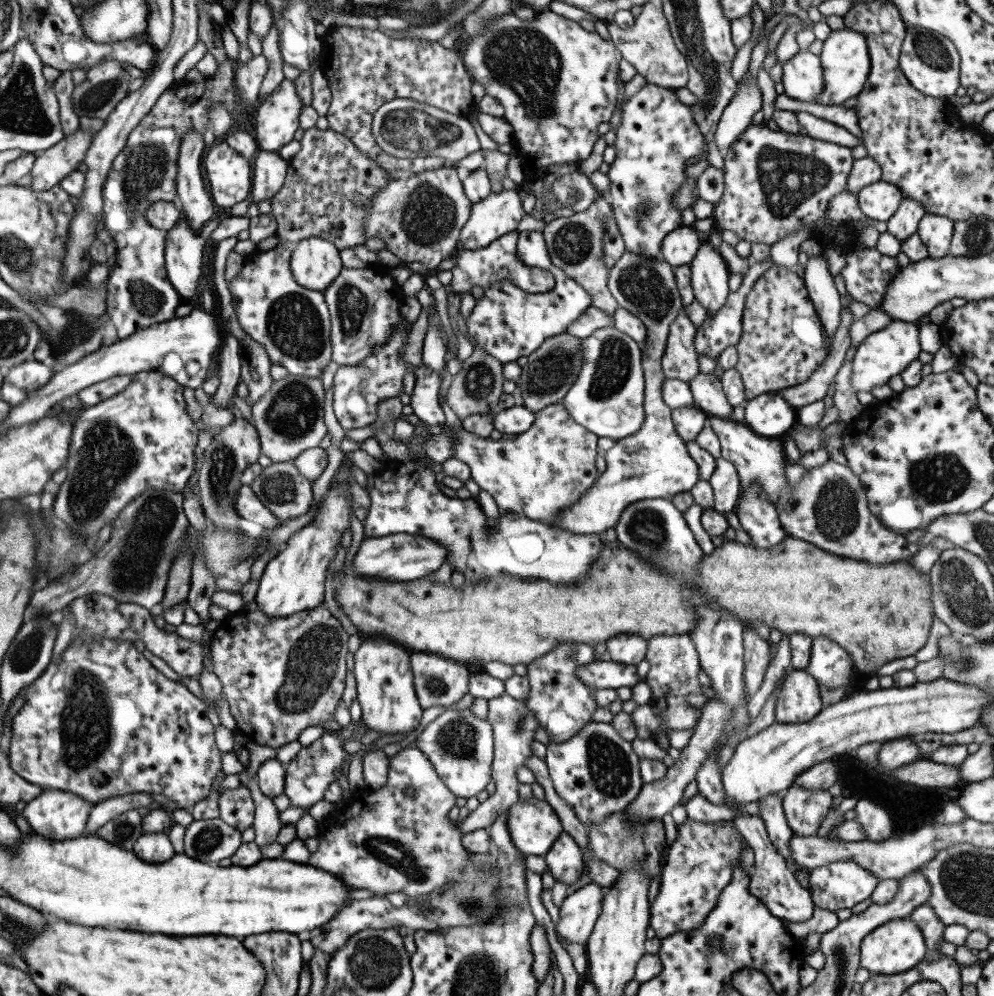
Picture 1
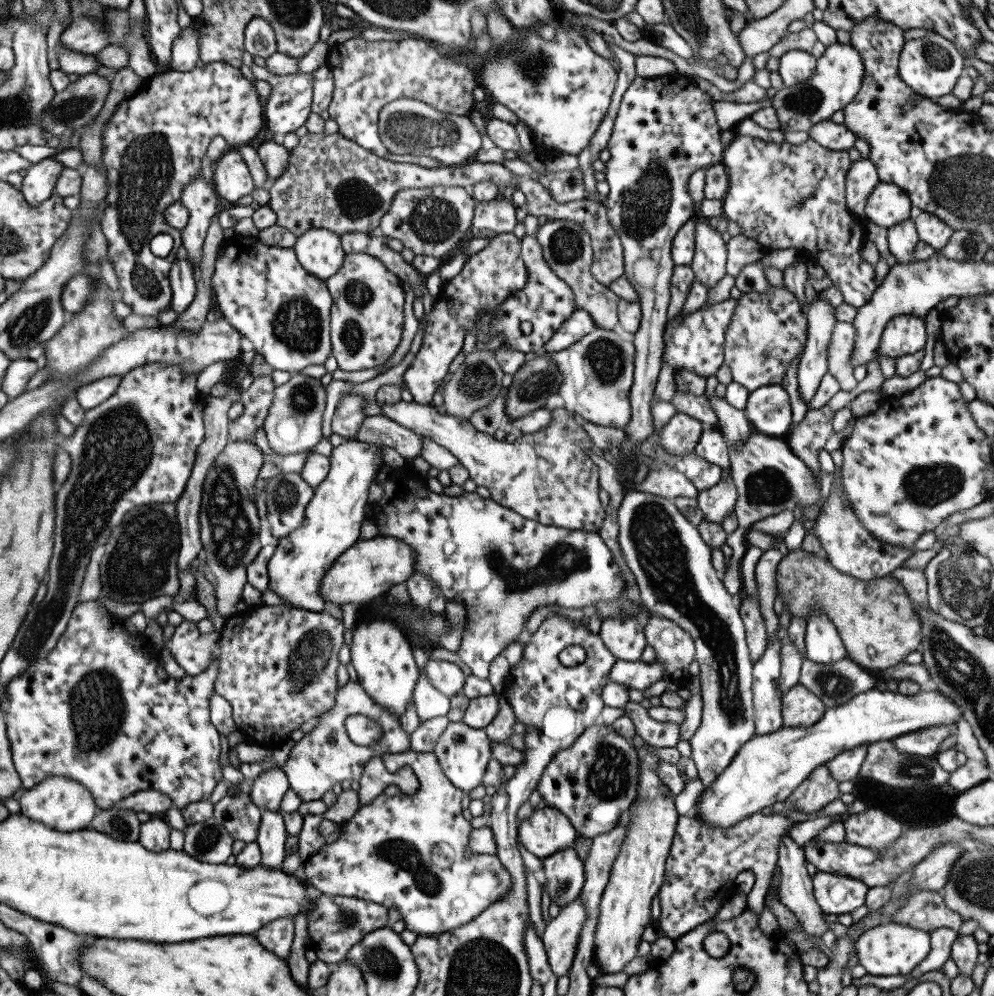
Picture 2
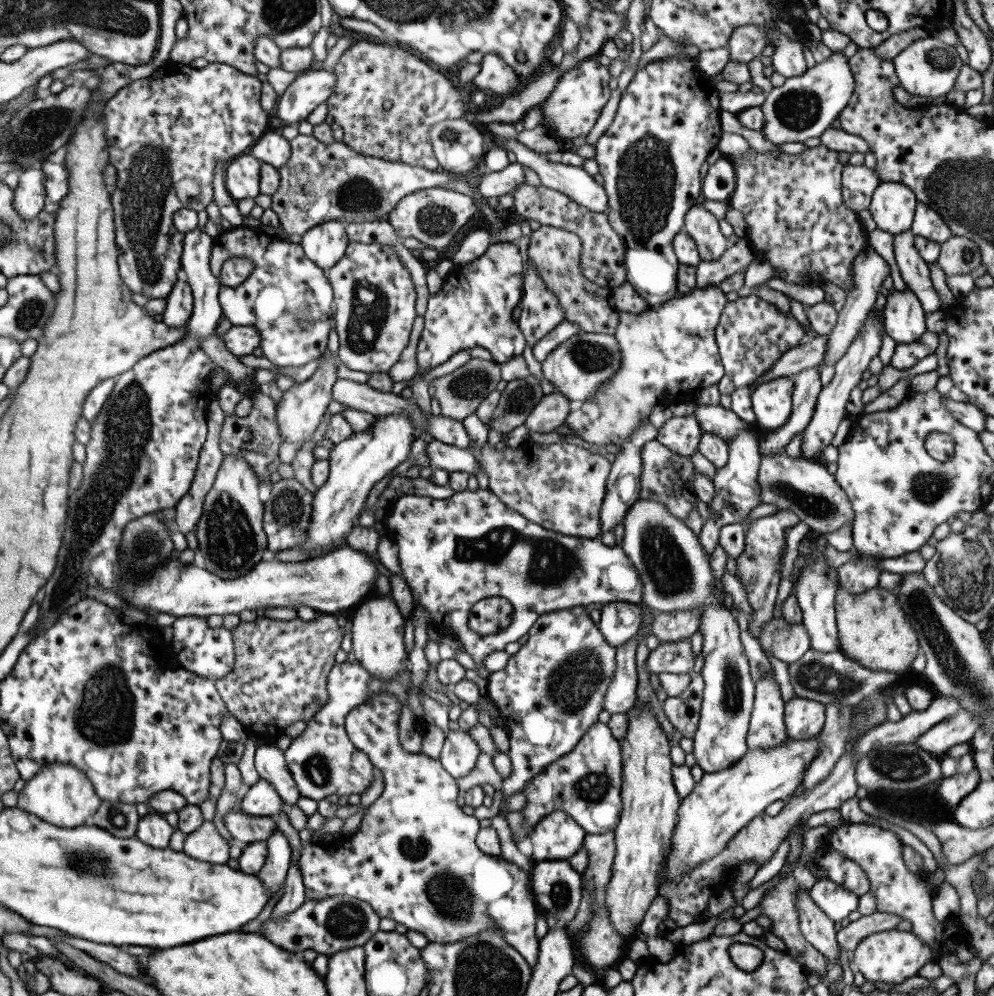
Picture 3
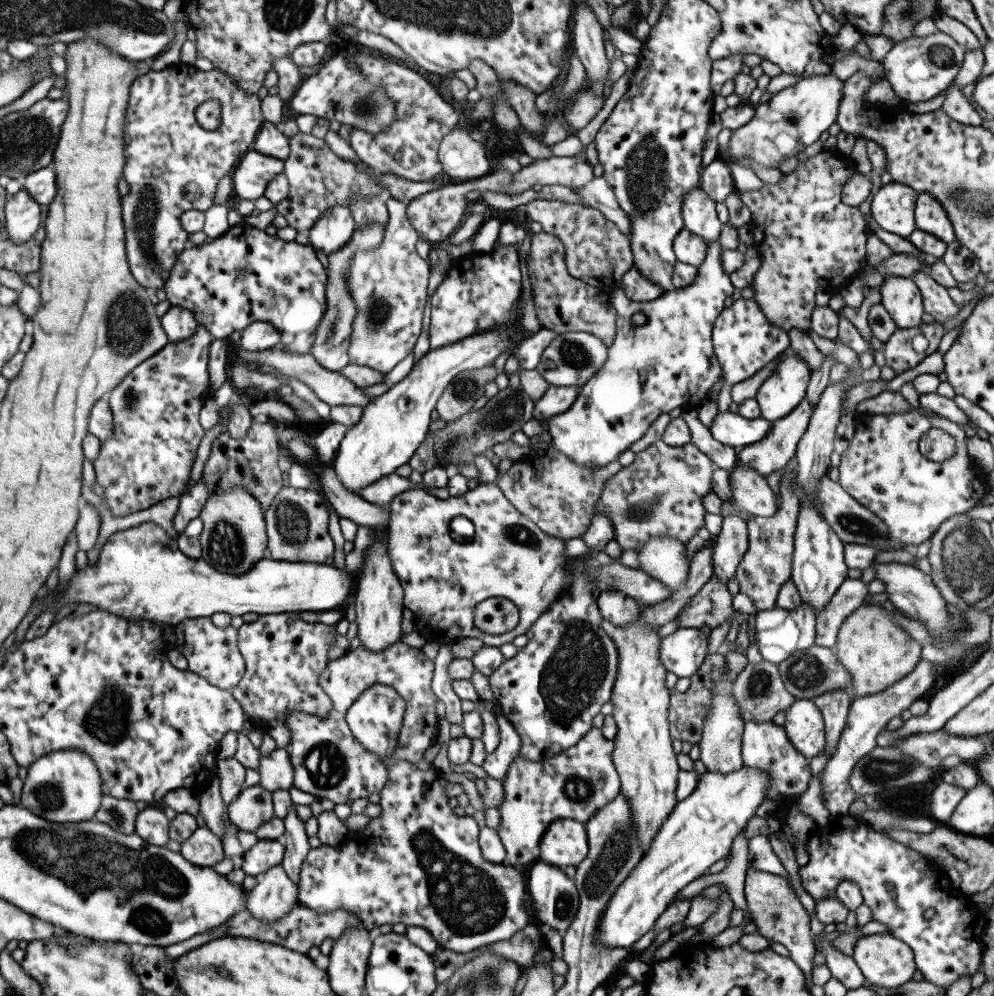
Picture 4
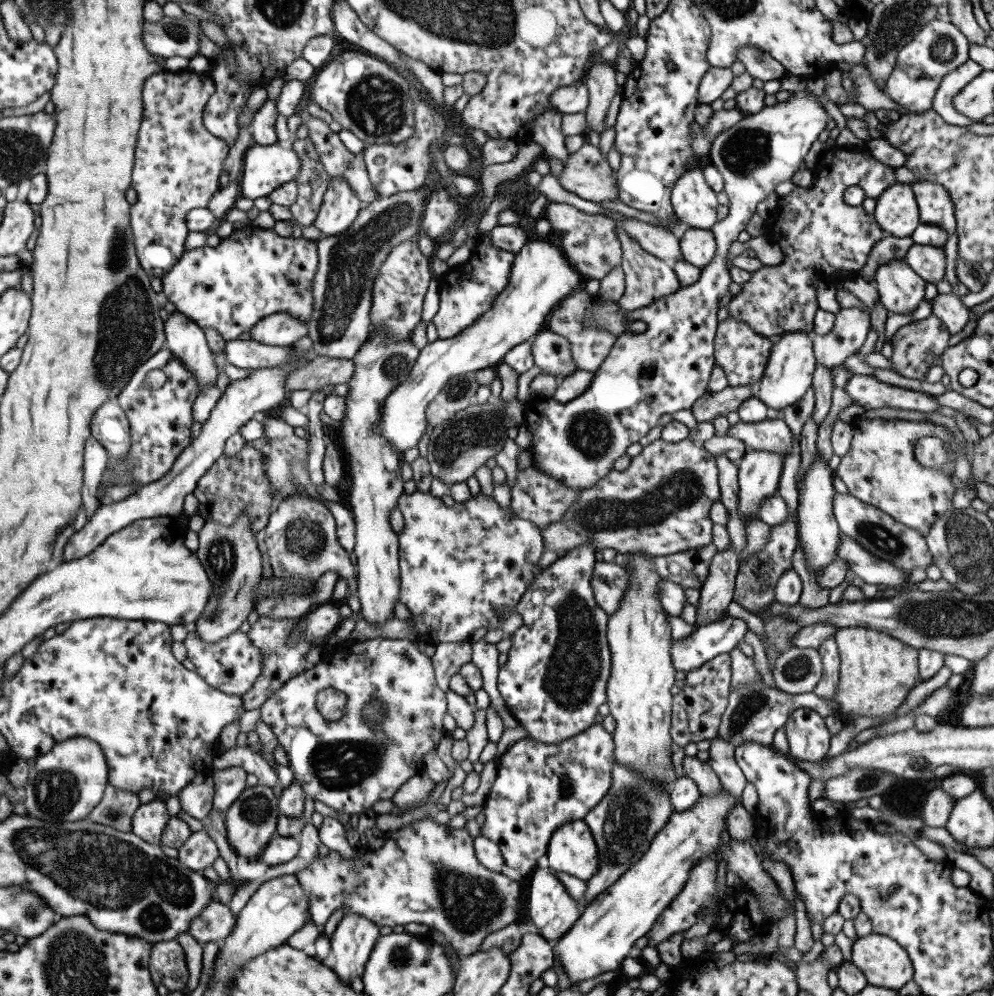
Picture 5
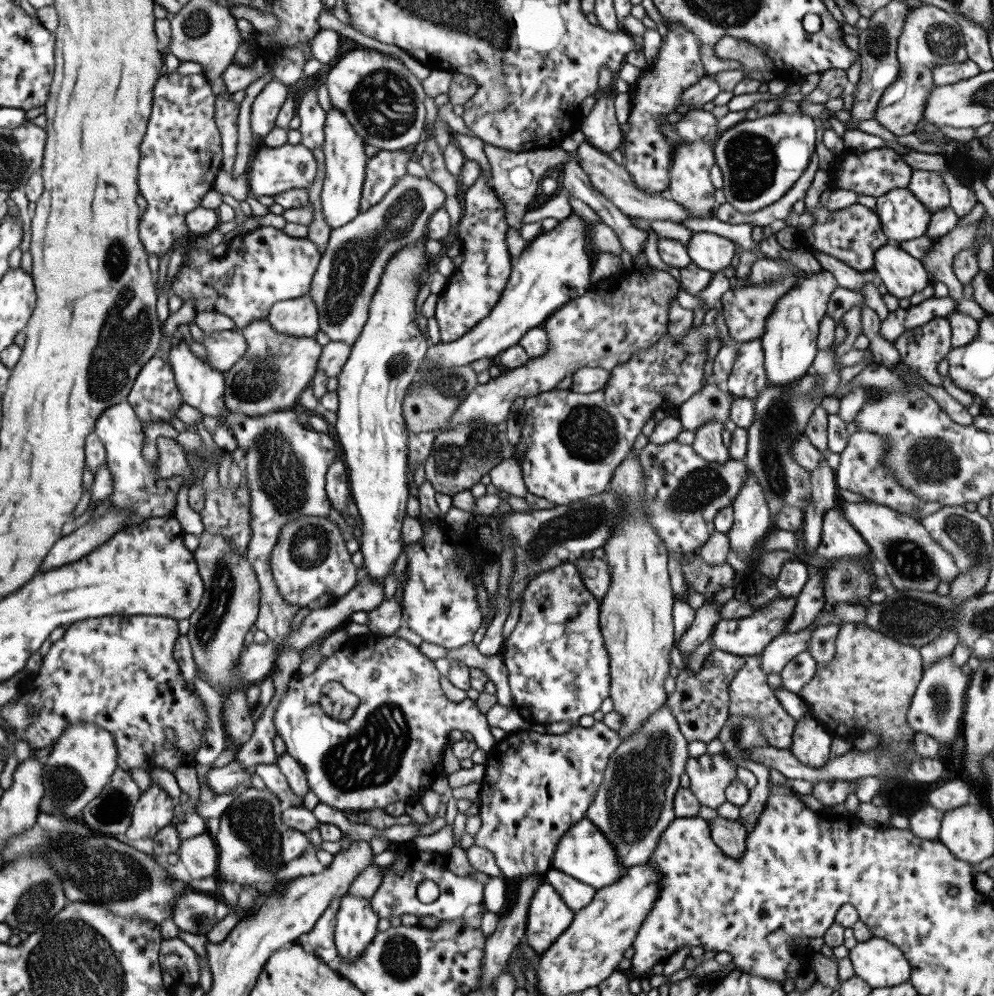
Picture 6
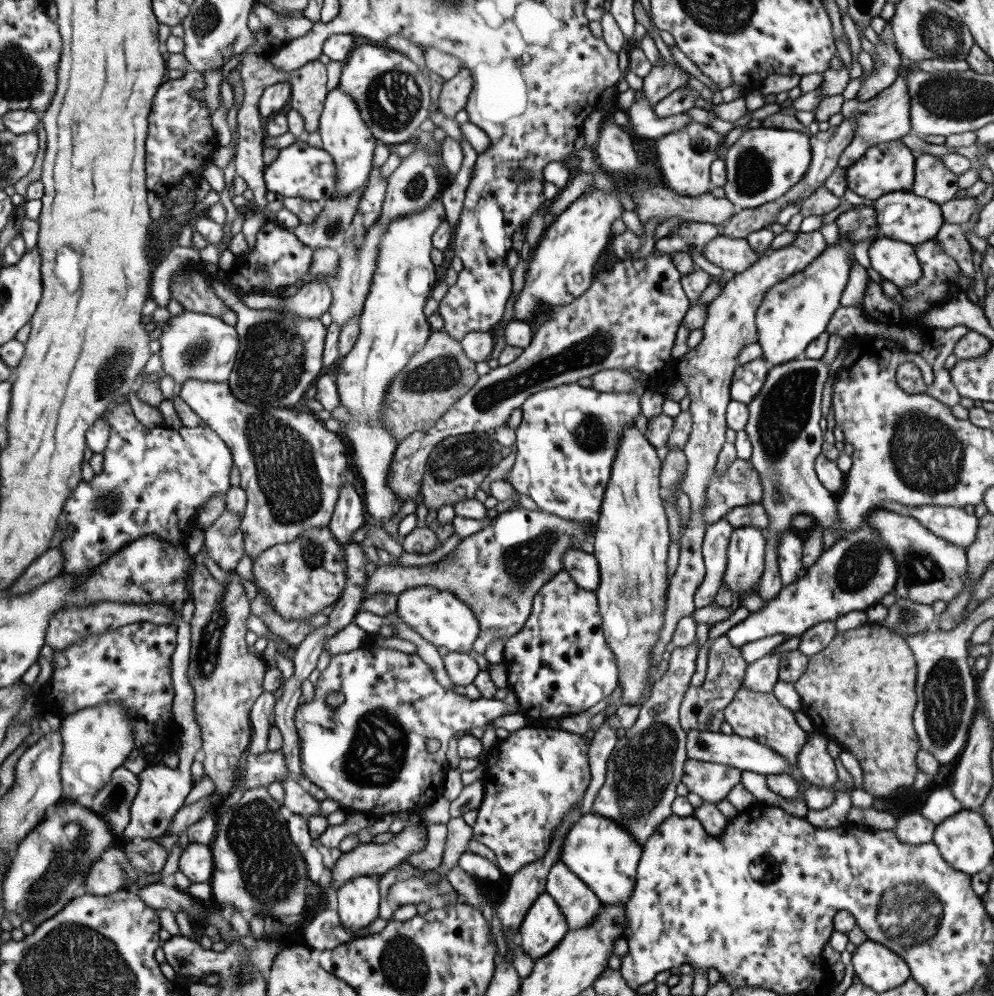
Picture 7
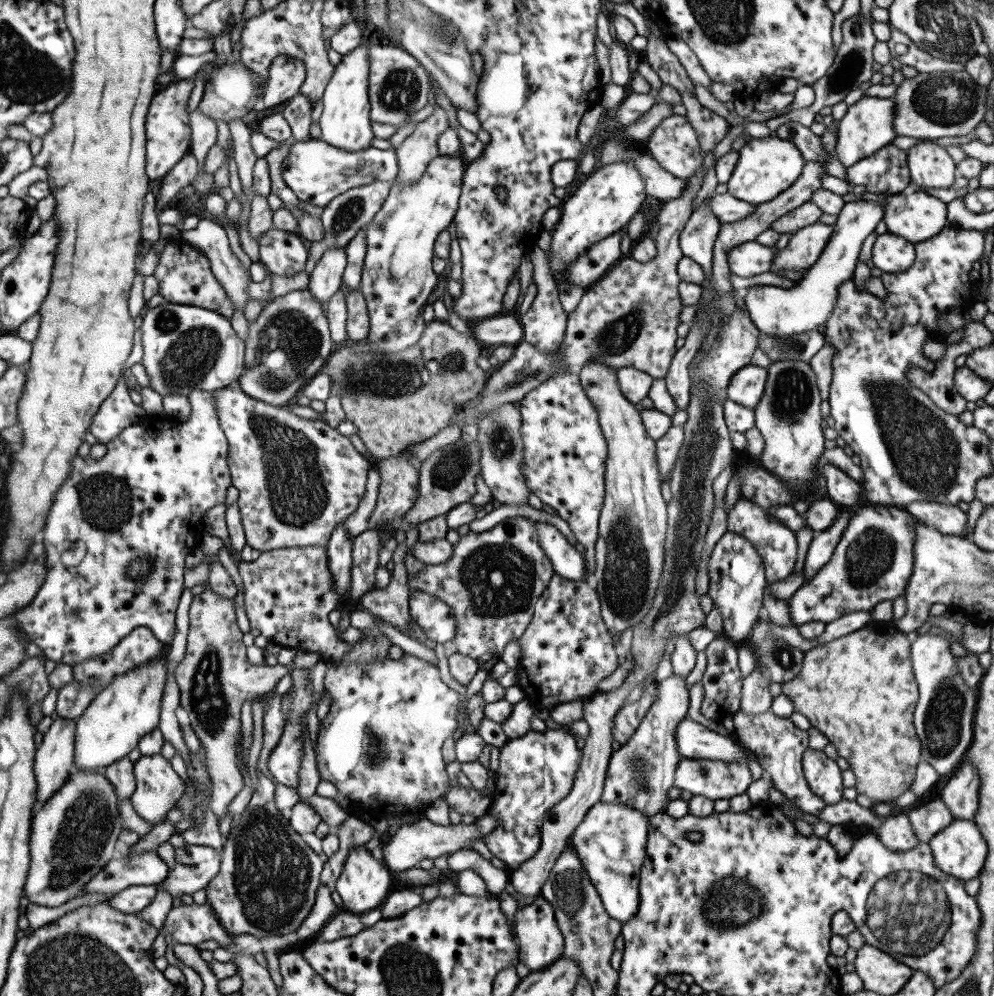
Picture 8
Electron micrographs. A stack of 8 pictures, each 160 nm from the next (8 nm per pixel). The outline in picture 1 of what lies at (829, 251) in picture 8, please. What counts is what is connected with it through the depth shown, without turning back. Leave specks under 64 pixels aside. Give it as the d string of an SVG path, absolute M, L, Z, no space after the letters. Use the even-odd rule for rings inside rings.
M764 392L746 401L743 423L759 436L781 438L796 421L795 409L780 392Z

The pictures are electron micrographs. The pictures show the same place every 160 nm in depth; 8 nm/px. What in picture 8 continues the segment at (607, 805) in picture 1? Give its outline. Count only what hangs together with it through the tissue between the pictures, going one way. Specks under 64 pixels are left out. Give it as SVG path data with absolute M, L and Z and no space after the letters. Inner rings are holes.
M546 729L541 733L529 730L519 738L506 740L500 748L486 818L490 828L481 840L492 856L505 864L507 871L515 870L539 848L539 830L545 812L569 792L580 756L574 738L563 729Z

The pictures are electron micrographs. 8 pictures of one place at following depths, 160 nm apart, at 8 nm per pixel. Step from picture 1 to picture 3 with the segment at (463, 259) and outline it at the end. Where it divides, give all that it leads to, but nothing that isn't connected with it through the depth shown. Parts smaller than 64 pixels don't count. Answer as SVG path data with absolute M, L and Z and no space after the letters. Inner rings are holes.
M501 242L490 244L487 251L473 262L465 264L463 268L452 268L443 277L443 284L434 295L428 297L426 311L422 316L423 329L416 345L416 363L421 372L427 372L449 360L455 352L467 350L474 346L481 346L492 356L498 365L511 360L511 357L521 355L525 348L525 338L519 332L516 321L516 310L522 298L521 254L515 242Z

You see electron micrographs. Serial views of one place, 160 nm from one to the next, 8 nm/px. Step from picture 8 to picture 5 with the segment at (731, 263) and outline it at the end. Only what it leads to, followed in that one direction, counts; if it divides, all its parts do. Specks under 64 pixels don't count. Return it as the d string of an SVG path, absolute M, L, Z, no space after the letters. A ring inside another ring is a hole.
M687 228L678 233L678 242L681 261L701 270L713 260L716 243L710 230Z

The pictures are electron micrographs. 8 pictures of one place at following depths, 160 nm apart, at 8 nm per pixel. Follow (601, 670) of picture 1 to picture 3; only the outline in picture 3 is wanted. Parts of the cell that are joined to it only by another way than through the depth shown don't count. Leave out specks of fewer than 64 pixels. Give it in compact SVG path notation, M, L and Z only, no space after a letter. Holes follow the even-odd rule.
M689 639L659 643L650 650L645 661L648 674L686 674L693 667Z

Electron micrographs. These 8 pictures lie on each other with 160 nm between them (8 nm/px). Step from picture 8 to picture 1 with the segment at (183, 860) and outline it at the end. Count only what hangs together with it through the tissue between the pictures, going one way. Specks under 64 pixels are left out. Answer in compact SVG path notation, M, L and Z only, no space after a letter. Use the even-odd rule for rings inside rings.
M219 818L192 820L184 828L182 853L193 860L215 864L229 858L241 843L240 832Z

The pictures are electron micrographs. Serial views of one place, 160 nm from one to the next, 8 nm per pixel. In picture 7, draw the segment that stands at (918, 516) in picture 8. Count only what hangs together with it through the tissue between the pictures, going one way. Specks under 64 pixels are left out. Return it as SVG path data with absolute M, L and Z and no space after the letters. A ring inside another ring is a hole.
M925 505L908 507L905 514L919 521L927 530L951 544L966 549L974 541L978 519L953 506Z

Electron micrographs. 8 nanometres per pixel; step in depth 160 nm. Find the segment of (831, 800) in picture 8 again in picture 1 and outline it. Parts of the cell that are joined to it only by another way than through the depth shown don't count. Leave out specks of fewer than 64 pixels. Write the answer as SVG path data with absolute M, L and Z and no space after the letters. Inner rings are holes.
M793 669L781 681L775 707L774 721L785 724L799 724L812 720L821 711L819 688L806 670Z

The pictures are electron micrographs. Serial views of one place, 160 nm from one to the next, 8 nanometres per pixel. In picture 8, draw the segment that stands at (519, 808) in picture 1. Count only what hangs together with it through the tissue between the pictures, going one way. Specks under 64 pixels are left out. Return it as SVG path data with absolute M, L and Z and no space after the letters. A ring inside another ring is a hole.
M597 802L573 830L569 844L575 849L605 912L620 923L635 916L639 906L638 874L644 861L647 816L627 804Z

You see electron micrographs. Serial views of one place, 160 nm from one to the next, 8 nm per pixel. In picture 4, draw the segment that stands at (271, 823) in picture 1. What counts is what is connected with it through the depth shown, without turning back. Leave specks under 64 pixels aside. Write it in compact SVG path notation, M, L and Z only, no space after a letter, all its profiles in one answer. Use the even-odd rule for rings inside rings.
M280 864L256 874L256 884L246 894L244 908L251 912L251 916L264 922L274 922L278 918L283 918L284 913L289 912L296 905L296 884L285 874Z

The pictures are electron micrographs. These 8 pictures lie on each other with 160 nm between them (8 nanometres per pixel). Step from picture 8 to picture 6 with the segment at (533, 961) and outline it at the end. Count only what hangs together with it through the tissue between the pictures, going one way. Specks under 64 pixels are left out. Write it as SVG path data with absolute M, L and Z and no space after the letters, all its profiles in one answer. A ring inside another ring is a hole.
M546 881L536 887L528 904L524 940L529 949L541 955L569 926L574 912Z

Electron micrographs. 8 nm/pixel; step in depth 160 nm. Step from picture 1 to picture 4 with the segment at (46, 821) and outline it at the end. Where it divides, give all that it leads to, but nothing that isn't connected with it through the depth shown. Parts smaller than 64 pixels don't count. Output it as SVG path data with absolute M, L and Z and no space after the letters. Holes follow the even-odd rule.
M61 750L36 758L26 768L18 805L47 822L91 821L99 809L101 779L88 754L79 750Z

